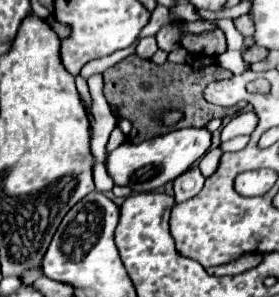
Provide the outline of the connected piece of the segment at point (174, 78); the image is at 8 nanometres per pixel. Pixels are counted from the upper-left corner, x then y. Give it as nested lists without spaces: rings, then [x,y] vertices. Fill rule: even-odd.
[[[136,54],[124,58],[122,62],[118,62],[116,66],[108,68],[108,70],[102,74],[106,100],[108,100],[110,104],[116,104],[116,106],[120,108],[122,118],[128,118],[128,120],[132,122],[132,126],[134,126],[132,132],[130,132],[130,136],[128,136],[130,142],[144,142],[144,140],[148,140],[148,138],[160,136],[160,134],[164,134],[164,132],[168,132],[168,130],[174,130],[174,128],[206,126],[212,118],[224,118],[224,116],[236,114],[238,110],[234,110],[234,108],[220,108],[220,106],[208,104],[208,102],[204,100],[204,96],[202,96],[202,90],[206,88],[206,84],[210,84],[210,82],[214,82],[214,80],[220,80],[220,78],[230,78],[230,76],[232,76],[232,72],[228,72],[228,70],[224,70],[224,68],[220,68],[220,66],[216,66],[216,64],[212,64],[210,68],[204,68],[204,72],[192,72],[188,66],[184,68],[182,64],[164,62],[164,64],[160,66],[160,64],[154,64],[152,60],[144,60],[144,58],[136,56]],[[166,108],[180,108],[180,110],[184,110],[184,114],[186,114],[184,120],[180,120],[180,122],[178,122],[176,126],[172,126],[172,128],[166,128],[166,126],[160,126],[158,122],[152,122],[152,116],[158,116],[158,114],[160,114],[162,110],[166,110]]]

